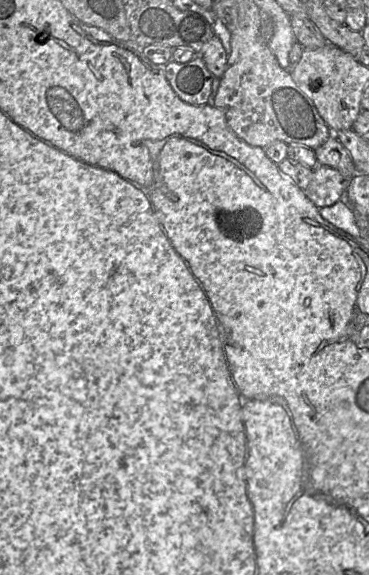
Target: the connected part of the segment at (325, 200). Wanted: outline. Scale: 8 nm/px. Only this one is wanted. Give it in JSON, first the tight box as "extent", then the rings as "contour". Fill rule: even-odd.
{"extent":[304,165,351,209],"contour":[[[317,165],[313,169],[313,179],[307,190],[304,191],[320,209],[343,200],[351,179],[346,178],[337,169]]]}

